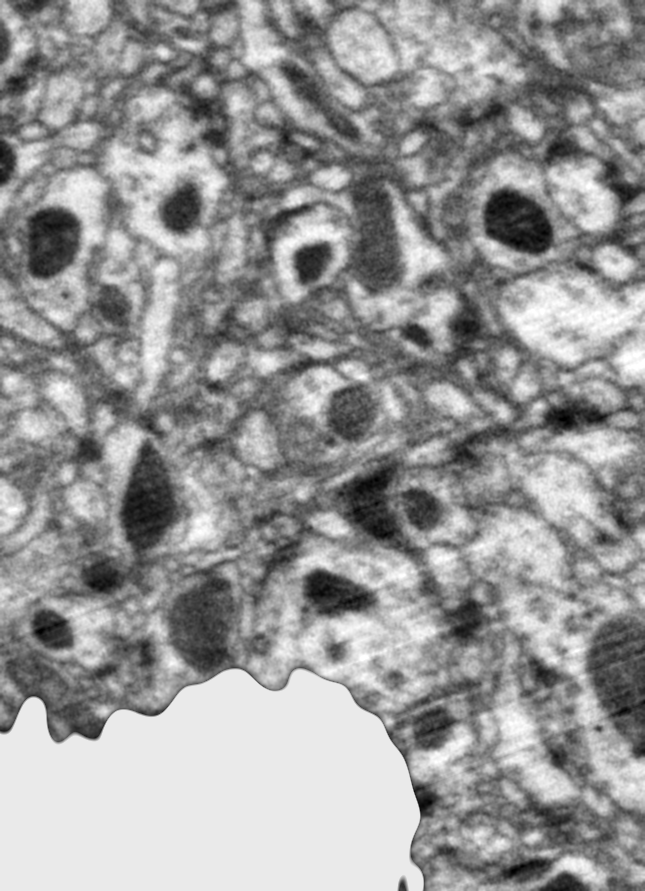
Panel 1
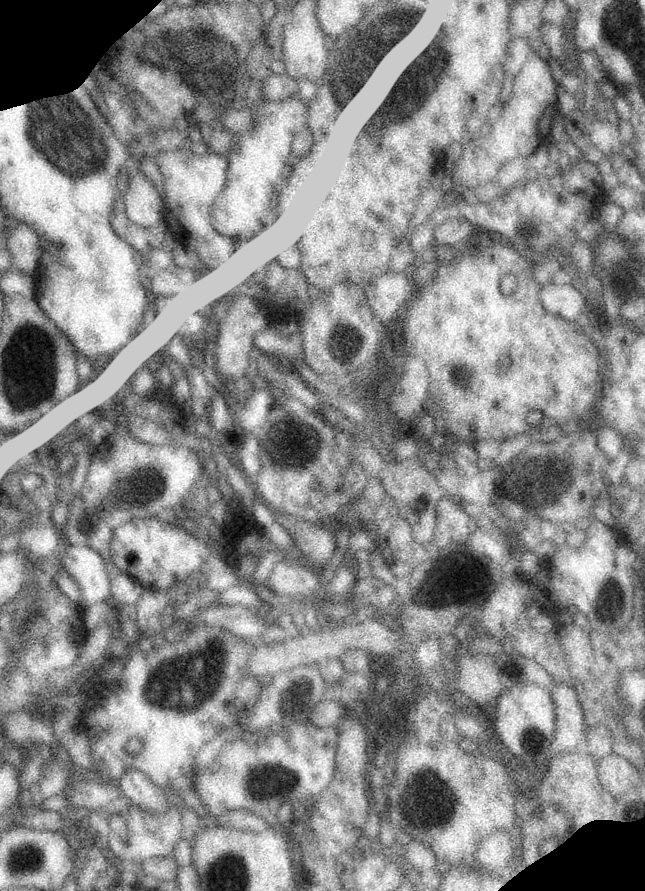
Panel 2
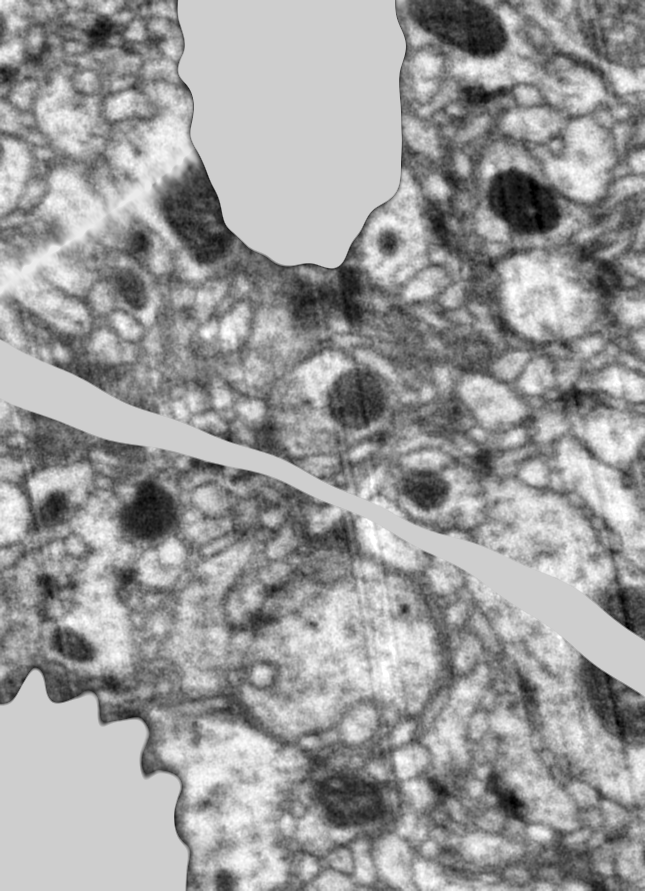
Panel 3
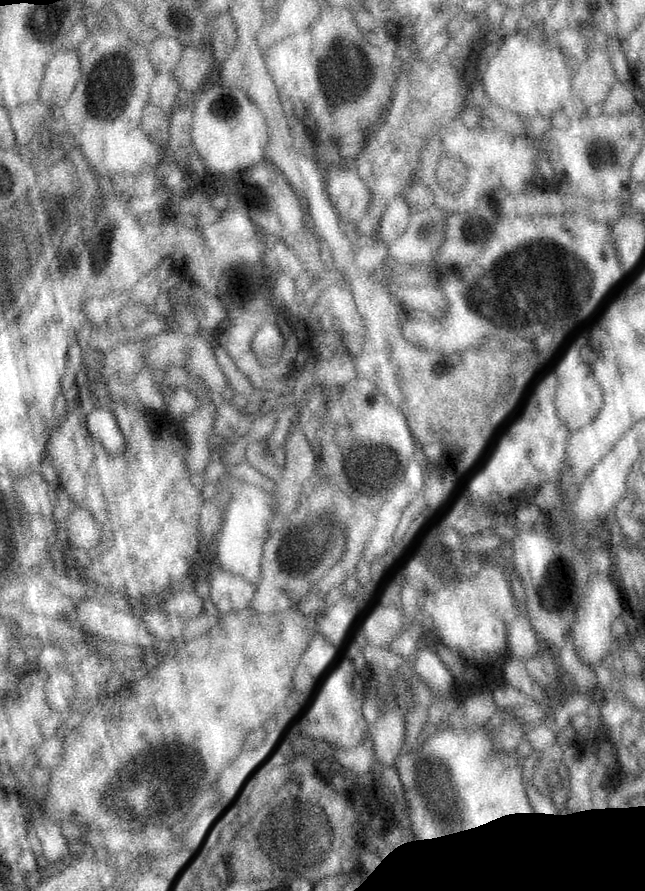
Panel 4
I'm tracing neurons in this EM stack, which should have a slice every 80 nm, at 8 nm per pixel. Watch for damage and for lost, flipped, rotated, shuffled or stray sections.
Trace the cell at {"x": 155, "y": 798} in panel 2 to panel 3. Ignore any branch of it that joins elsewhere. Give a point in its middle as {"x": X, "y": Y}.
{"x": 130, "y": 103}

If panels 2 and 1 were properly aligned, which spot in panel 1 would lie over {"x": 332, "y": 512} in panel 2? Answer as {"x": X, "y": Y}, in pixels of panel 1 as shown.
{"x": 270, "y": 420}

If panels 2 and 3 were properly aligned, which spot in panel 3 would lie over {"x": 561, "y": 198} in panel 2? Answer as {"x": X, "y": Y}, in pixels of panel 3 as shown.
{"x": 441, "y": 782}

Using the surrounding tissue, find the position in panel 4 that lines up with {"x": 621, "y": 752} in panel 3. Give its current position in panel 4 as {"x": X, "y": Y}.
{"x": 85, "y": 794}

